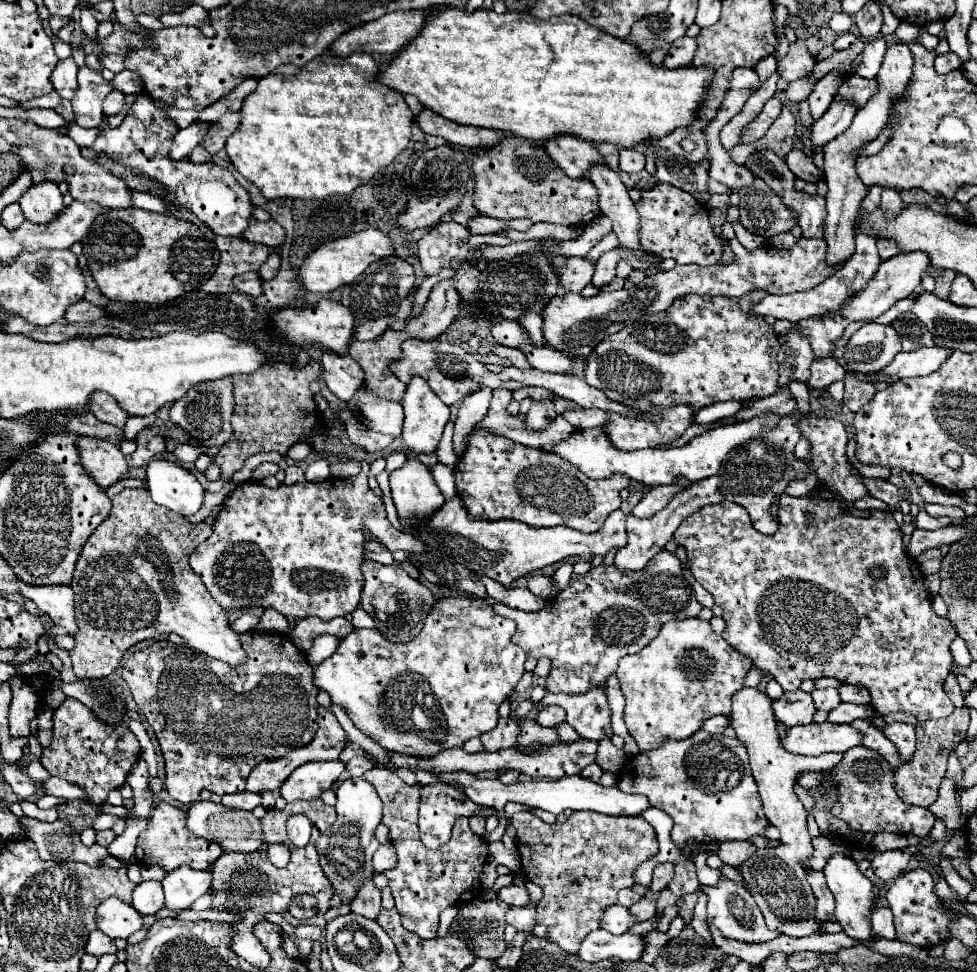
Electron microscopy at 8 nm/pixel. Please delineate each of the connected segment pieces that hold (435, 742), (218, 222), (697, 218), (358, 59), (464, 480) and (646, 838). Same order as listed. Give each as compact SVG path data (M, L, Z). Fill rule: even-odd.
M447 597L447 599L437 601L437 609L433 609L427 615L421 633L411 643L391 643L377 629L353 629L347 637L343 637L339 641L339 649L327 661L323 661L323 665L319 665L317 669L313 669L313 673L315 673L315 685L319 689L327 691L329 697L331 697L331 701L337 703L337 705L341 705L347 711L349 719L353 721L353 725L357 729L361 729L367 737L371 737L373 741L377 741L387 751L395 751L395 753L403 753L403 755L415 755L415 757L433 757L439 751L453 749L453 747L463 747L465 741L469 741L473 737L479 737L479 735L495 729L497 719L499 719L499 715L497 715L499 705L513 693L517 681L525 673L523 663L527 659L527 653L519 645L511 643L511 637L513 637L515 629L517 629L515 621L497 615L493 611L493 607L485 599L479 599L479 597Z
M137 95L137 111L127 115L119 127L109 127L107 117L103 117L95 143L89 147L81 147L81 153L87 159L107 155L109 159L119 161L125 169L131 169L133 175L145 175L151 181L159 183L163 187L165 201L195 213L195 217L215 235L241 237L253 209L247 191L235 181L231 171L217 163L195 165L189 161L189 157L183 157L179 161L171 159L169 147L177 131L177 123L163 109L155 107L149 97Z
M659 183L651 191L643 191L635 207L641 215L641 245L647 253L673 259L675 263L695 265L715 265L721 259L723 243L709 225L709 211L689 193L667 183Z
M351 53L349 57L336 57L333 55L322 54L312 59L307 65L297 73L297 75L275 75L269 73L267 77L259 79L257 89L245 99L243 107L241 107L241 117L243 123L239 125L239 129L227 139L225 151L233 163L233 167L249 181L253 181L265 199L279 199L279 197L293 197L293 199L323 199L329 195L347 195L351 191L355 191L359 185L365 185L381 167L387 167L409 143L412 135L413 113L407 107L407 103L403 101L401 93L397 93L395 89L389 89L387 85L377 81L379 75L379 63L373 59L373 55L369 53Z
M475 429L469 445L455 465L455 485L473 519L515 519L529 527L567 525L581 533L595 533L609 513L621 507L619 491L629 487L627 475L615 473L607 479L589 479L563 457L525 447L489 429Z
M573 811L565 823L553 825L543 823L533 813L515 813L509 821L517 831L523 873L543 889L543 899L537 903L537 923L545 925L549 941L557 943L569 955L577 955L585 935L599 929L601 915L607 907L617 903L617 893L635 885L633 871L659 853L655 829L643 817L611 817L595 811Z

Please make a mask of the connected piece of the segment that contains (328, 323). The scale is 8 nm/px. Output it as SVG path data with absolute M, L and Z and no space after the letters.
M321 299L313 309L281 309L277 315L273 315L275 321L275 331L283 333L291 343L305 343L305 341L315 341L321 343L325 349L331 349L335 353L345 353L347 345L353 337L353 317L349 309L343 309L343 305L331 301L331 299Z

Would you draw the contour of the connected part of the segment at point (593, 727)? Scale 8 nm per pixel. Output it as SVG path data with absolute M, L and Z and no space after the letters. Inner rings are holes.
M591 687L583 695L567 695L567 693L545 693L545 697L523 717L535 721L539 709L559 705L567 711L567 723L585 739L601 741L611 737L611 711L607 705L607 695L603 689Z

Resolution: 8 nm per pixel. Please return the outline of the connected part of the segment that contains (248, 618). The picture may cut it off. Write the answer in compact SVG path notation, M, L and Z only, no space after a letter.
M243 613L243 615L239 615L235 621L231 621L229 627L231 627L233 631L239 629L239 633L245 633L245 631L255 631L257 625L259 625L259 621L261 621L259 617L249 615L249 613Z

